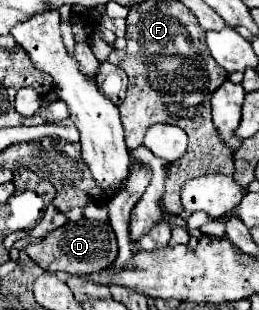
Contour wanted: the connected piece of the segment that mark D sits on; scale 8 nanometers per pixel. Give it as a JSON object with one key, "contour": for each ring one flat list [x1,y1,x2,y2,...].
{"contour":[[82,218,78,222,66,222,54,232,46,234,40,242,28,244,24,252,46,272,68,272,76,276,90,276,106,270,118,256,114,230,108,222]]}

